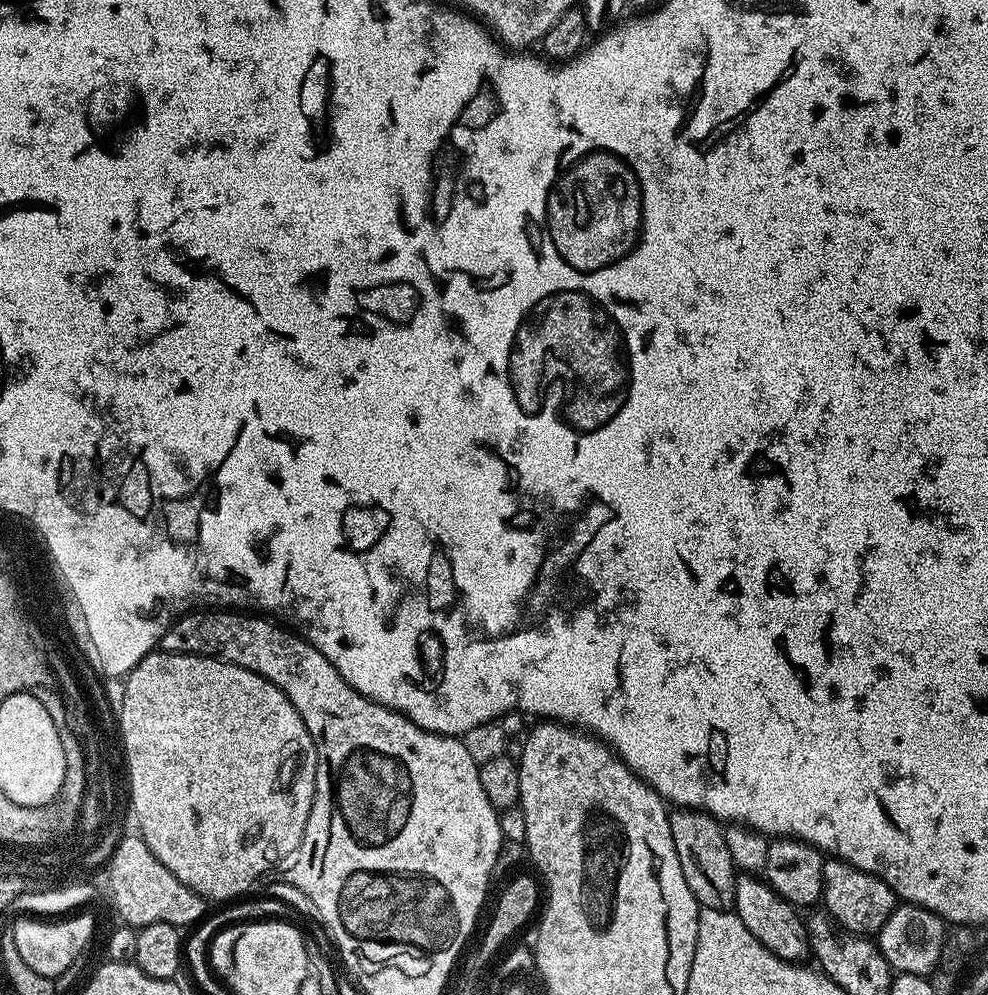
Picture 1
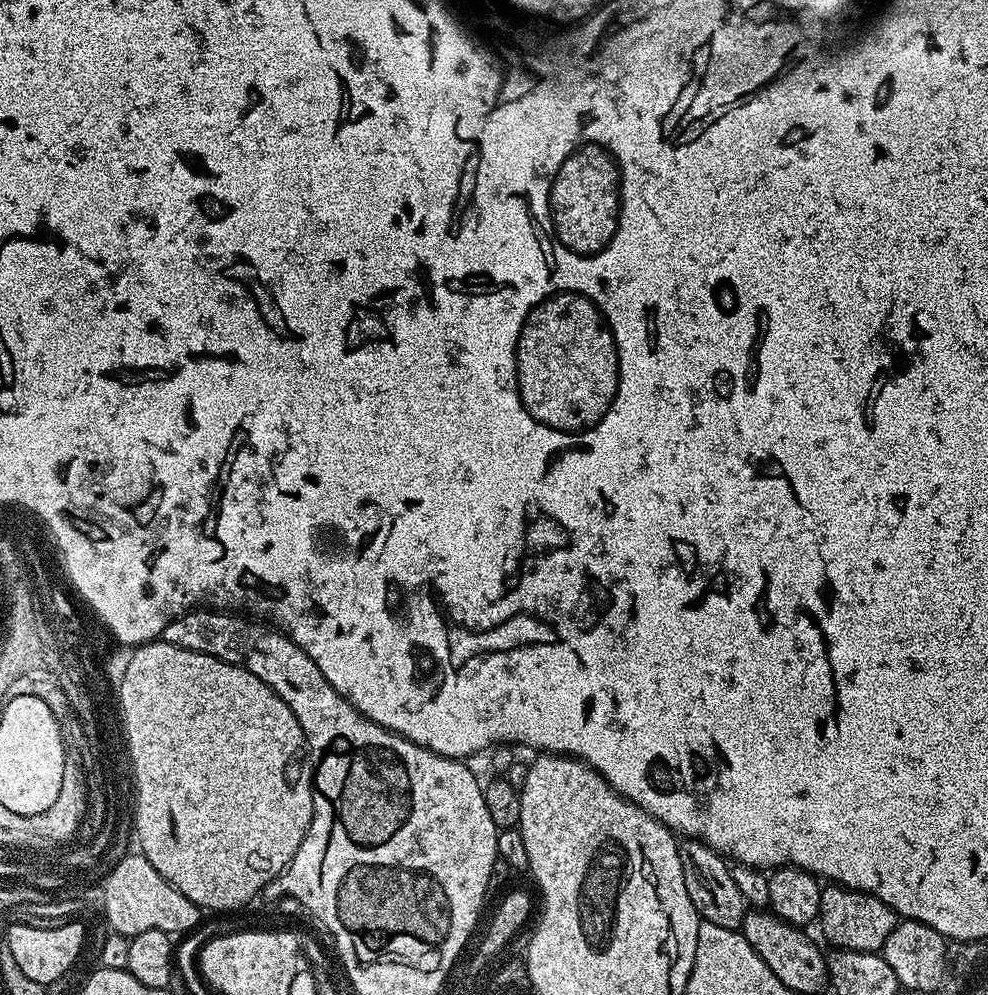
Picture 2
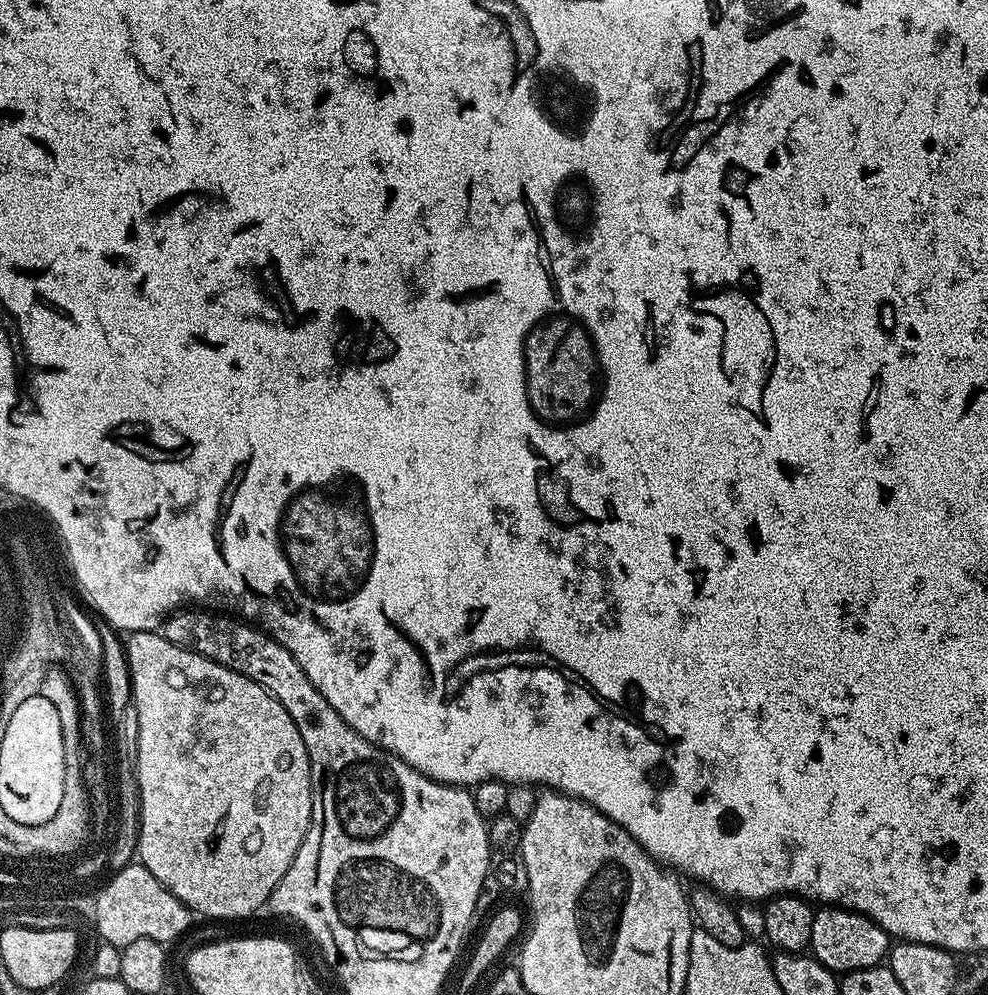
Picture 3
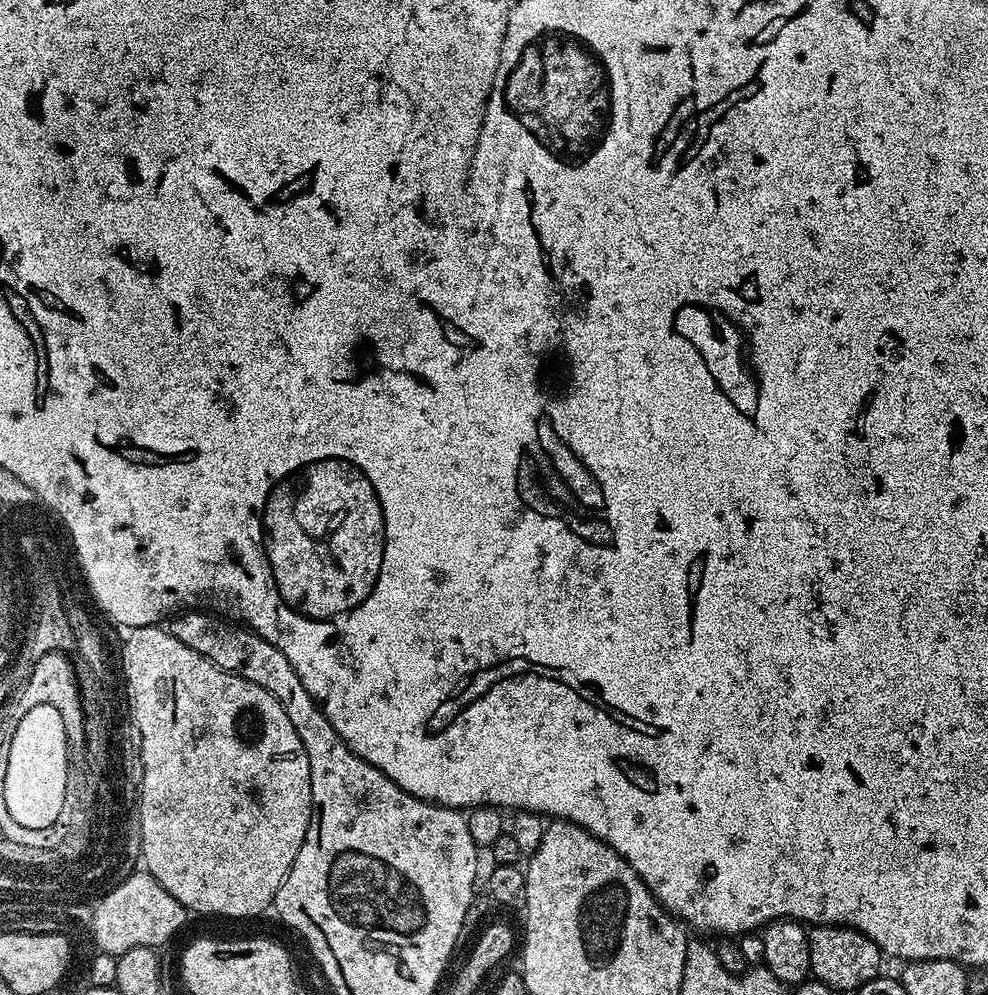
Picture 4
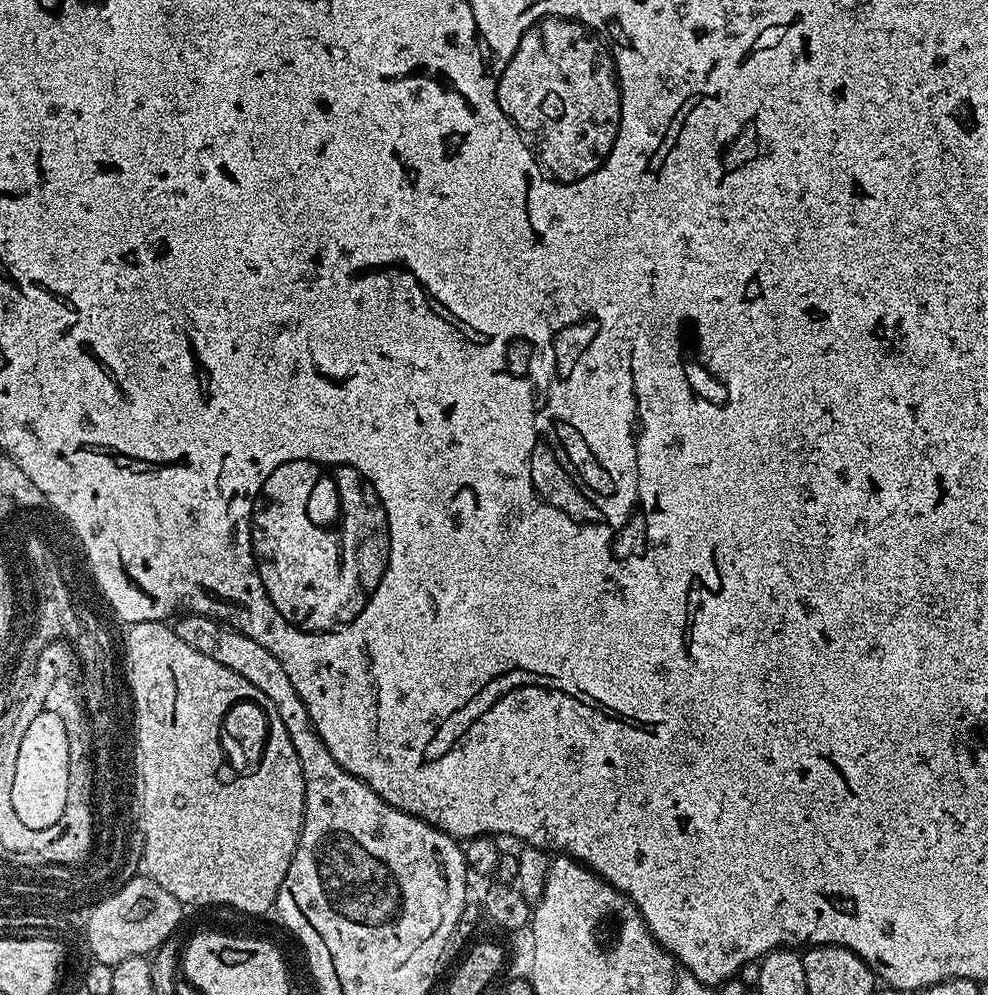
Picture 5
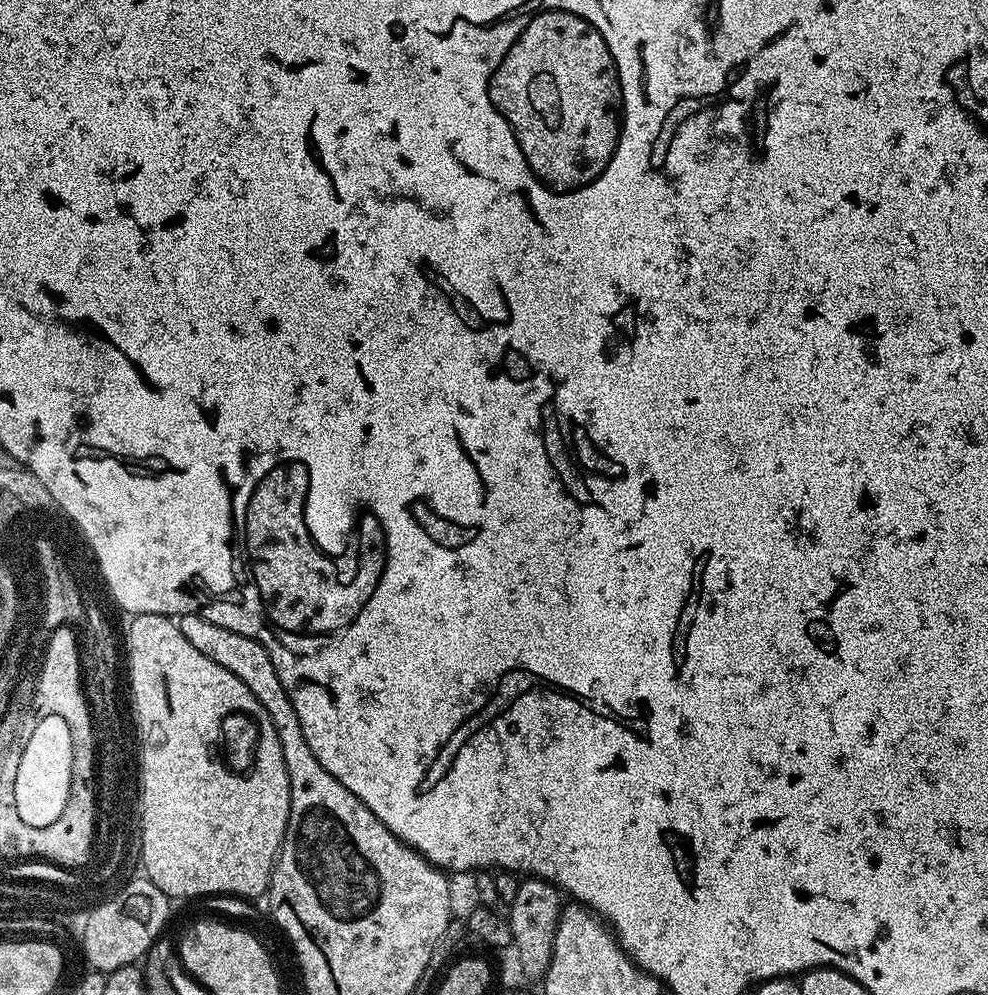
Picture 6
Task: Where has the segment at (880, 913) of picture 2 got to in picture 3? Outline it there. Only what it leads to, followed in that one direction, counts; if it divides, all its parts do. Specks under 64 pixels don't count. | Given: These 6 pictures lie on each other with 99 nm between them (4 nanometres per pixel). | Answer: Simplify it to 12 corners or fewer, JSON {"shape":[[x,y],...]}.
{"shape":[[824,906],[810,952],[831,972],[875,968],[888,932],[861,912]]}

